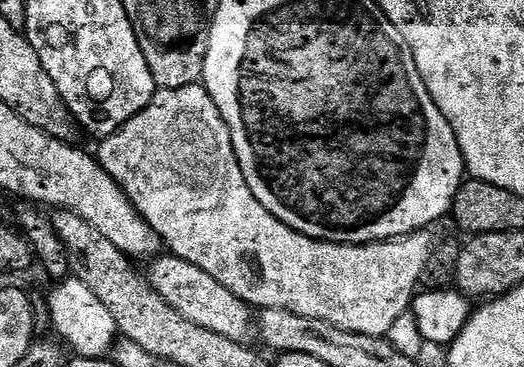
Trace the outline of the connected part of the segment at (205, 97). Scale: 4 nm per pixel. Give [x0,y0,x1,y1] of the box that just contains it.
[98,84,434,338]

